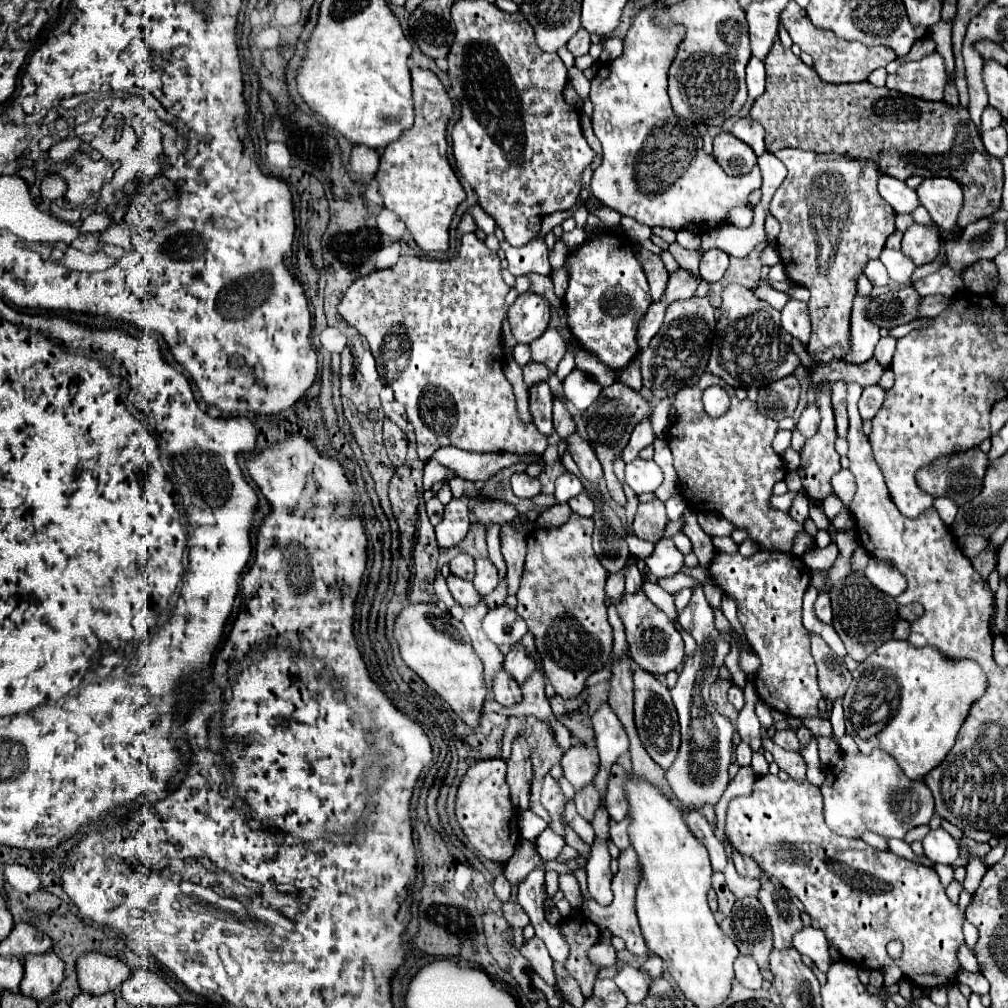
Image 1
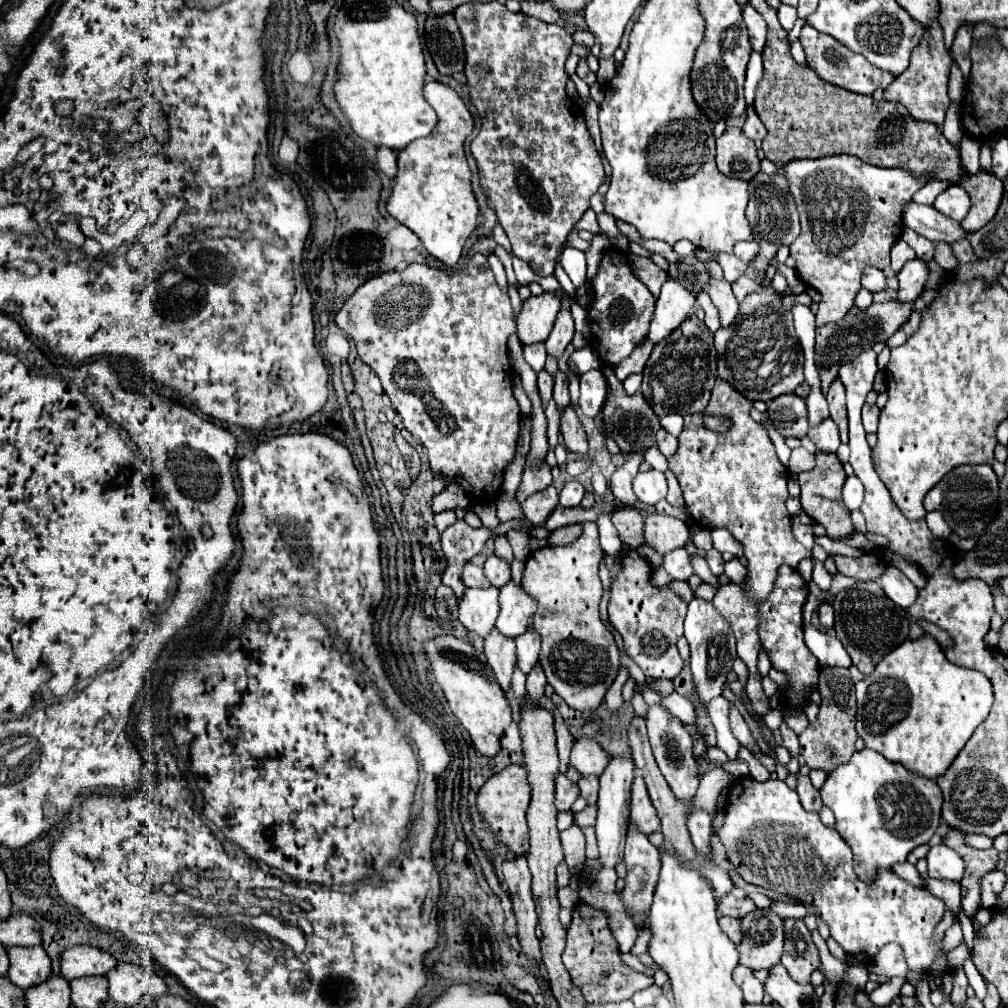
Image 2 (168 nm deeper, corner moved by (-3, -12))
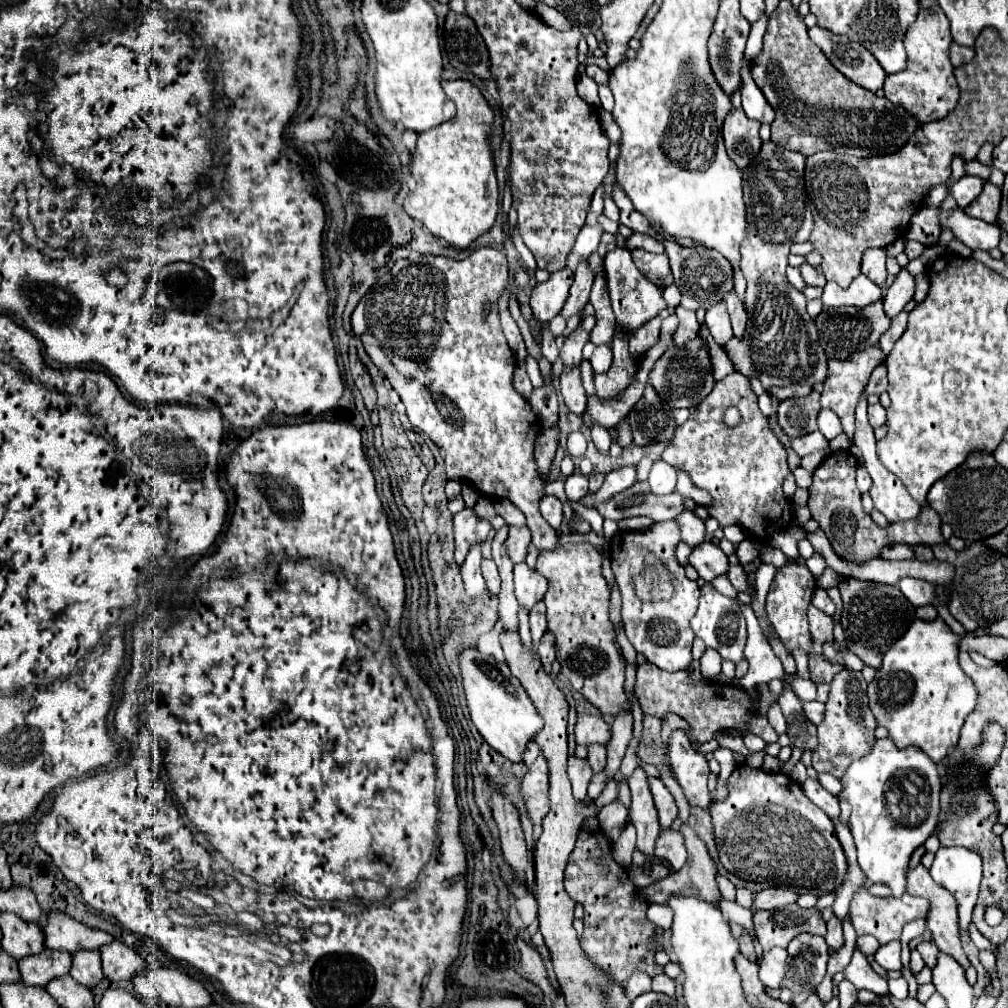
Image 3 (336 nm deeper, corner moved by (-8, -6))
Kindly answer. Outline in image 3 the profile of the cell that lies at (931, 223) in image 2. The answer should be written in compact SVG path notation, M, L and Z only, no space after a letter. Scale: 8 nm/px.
M956 209L952 213L942 211L940 213L940 225L950 227L954 231L954 237L964 241L970 249L982 249L990 251L998 247L1000 243L1000 227L984 223L980 219L968 217L962 209Z

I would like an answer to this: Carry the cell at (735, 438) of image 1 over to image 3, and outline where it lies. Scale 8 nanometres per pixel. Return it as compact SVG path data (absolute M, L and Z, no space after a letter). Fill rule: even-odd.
M736 371L714 385L712 393L696 407L688 421L676 429L672 443L662 453L662 459L686 471L696 487L702 487L712 493L714 505L708 511L714 519L720 521L720 525L740 525L758 539L770 537L776 529L786 527L792 519L792 505L782 493L782 481L790 473L786 457L786 449L770 429L768 417L762 415L762 411L758 409L758 399L750 387L750 381ZM728 407L736 407L740 411L740 423L736 427L728 427L722 421L722 413Z

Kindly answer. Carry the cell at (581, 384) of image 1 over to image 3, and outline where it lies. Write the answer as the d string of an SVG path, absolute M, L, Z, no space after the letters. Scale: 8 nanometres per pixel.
M608 345L596 347L590 357L590 363L592 363L594 373L606 373L612 365L612 347L608 347Z

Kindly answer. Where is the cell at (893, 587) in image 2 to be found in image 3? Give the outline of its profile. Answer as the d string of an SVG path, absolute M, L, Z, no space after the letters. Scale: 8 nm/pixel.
M904 577L898 583L898 587L904 593L904 597L908 597L908 601L912 601L914 607L930 605L934 601L934 595L936 595L936 589L932 583L922 581L922 579L914 579L914 577Z

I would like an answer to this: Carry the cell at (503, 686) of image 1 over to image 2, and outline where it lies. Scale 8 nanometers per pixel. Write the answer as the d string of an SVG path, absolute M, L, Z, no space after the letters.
M491 631L485 637L485 657L497 677L497 683L507 693L515 671L515 641L503 637L499 631Z

